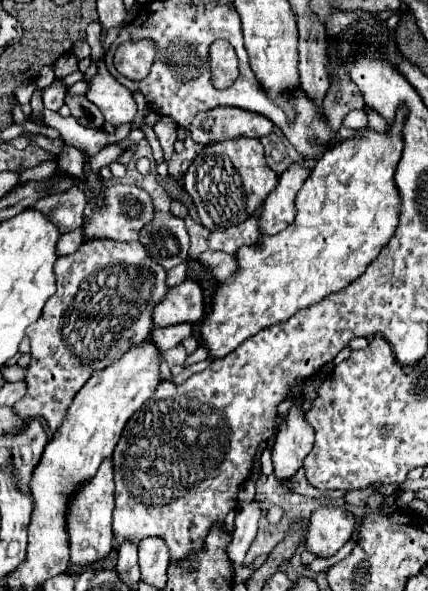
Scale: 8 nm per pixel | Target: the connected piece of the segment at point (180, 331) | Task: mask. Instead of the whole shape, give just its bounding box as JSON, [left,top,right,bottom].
[151,324,193,350]

